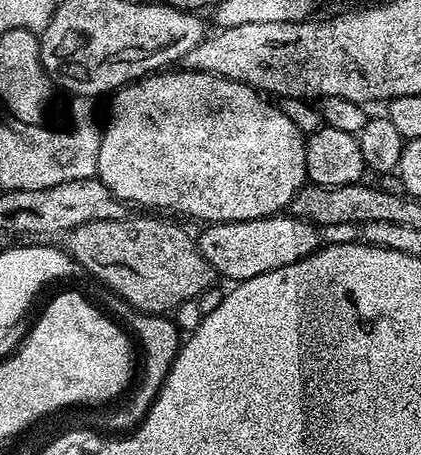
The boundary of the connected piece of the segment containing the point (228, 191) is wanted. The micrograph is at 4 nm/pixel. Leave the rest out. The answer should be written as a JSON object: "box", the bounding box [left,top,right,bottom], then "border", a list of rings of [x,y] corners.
{"box":[96,69,308,224],"border":[[[164,69],[159,73],[153,73],[138,79],[134,83],[127,83],[119,91],[111,96],[112,116],[108,119],[108,128],[103,128],[98,149],[98,165],[96,174],[100,182],[114,193],[114,197],[125,205],[137,203],[137,208],[153,207],[153,212],[168,213],[173,211],[176,215],[185,215],[188,219],[201,219],[201,224],[237,223],[238,221],[250,221],[251,219],[264,219],[268,215],[281,214],[287,208],[288,202],[298,193],[308,179],[306,169],[306,149],[304,148],[306,136],[299,131],[286,117],[286,113],[279,106],[276,107],[267,94],[261,93],[249,83],[239,83],[233,79],[227,79],[221,75],[211,75],[201,71],[189,71],[187,69]]]}

